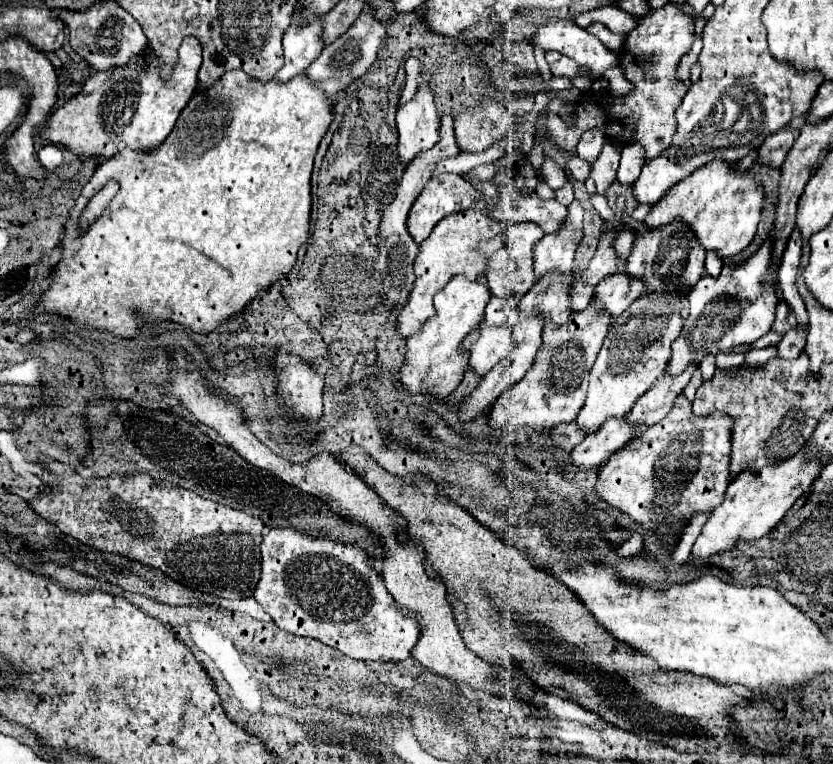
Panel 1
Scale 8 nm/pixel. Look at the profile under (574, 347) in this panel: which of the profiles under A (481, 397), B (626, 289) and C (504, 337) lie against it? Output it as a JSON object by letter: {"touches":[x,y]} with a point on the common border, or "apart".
{"A":{"touches":[528,369]},"B":{"touches":[602,310]},"C":"apart"}

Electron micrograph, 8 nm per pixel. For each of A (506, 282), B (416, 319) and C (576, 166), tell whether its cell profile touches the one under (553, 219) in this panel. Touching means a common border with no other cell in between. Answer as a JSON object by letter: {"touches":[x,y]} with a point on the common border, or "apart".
{"A":{"touches":[529,221]},"B":{"touches":[497,191]},"C":"apart"}

